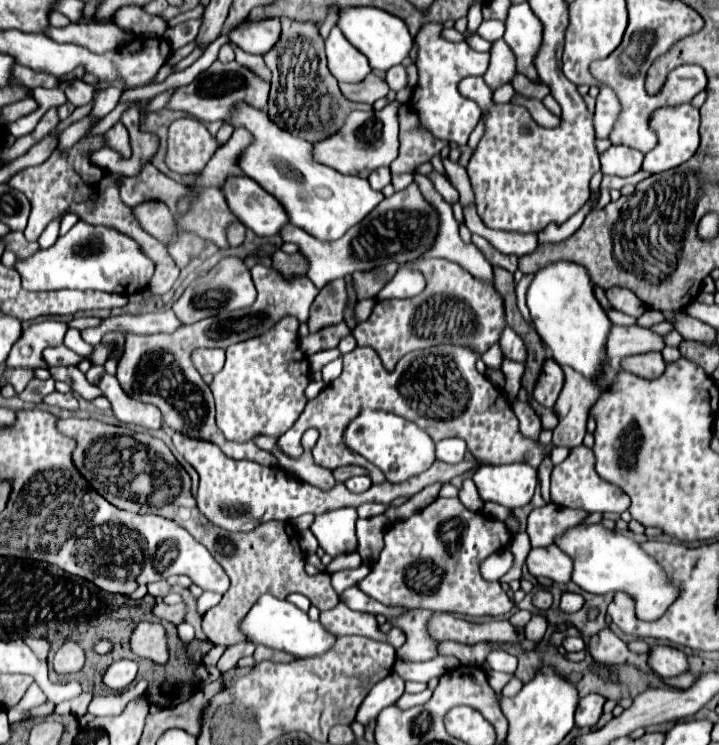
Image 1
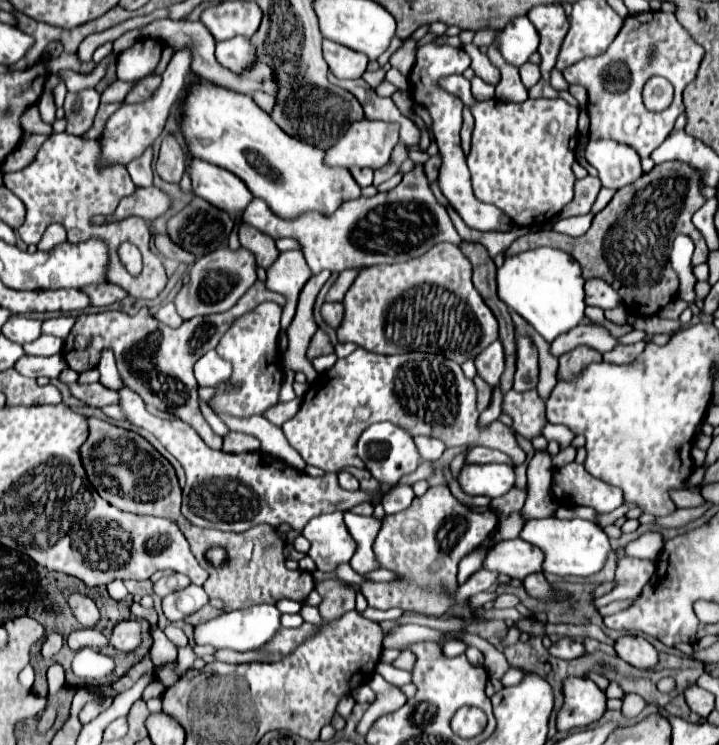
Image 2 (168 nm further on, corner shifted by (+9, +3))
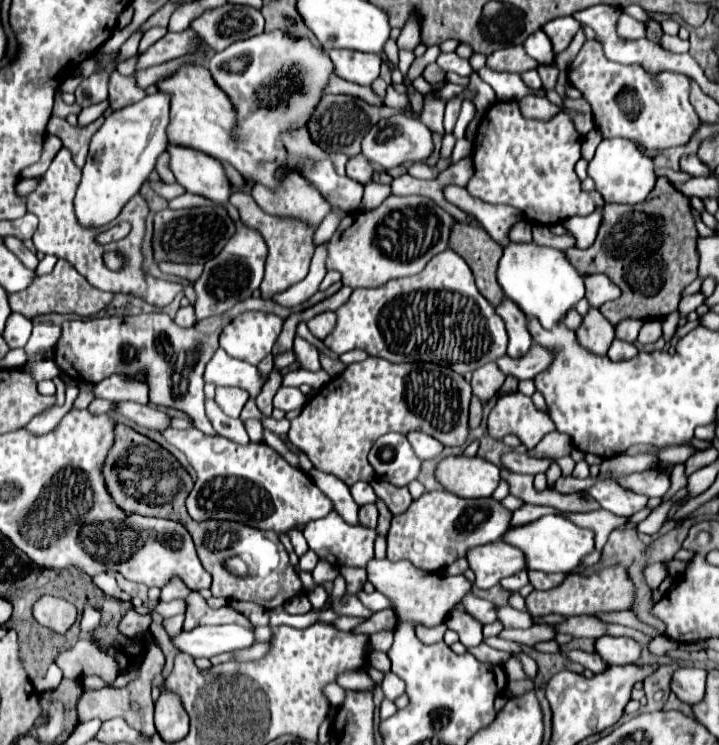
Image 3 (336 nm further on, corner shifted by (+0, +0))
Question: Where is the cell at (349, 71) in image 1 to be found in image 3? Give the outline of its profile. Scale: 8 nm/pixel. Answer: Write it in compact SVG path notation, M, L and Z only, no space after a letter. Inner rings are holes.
M330 50L330 58L338 76L360 86L370 86L378 78L382 66L380 54L366 54L356 50Z

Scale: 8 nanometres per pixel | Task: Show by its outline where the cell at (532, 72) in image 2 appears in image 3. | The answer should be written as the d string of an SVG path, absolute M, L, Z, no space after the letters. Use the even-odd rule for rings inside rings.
M536 70L522 72L520 78L522 78L522 82L524 82L528 88L532 88L532 90L540 90L540 88L542 88L542 80L540 80L540 76L538 76Z

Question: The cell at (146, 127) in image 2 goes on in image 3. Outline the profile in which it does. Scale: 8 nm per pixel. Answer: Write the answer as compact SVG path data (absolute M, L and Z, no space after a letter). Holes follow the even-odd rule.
M162 92L146 96L142 102L114 110L106 116L100 130L90 140L86 164L82 168L82 182L74 196L74 212L82 228L100 228L110 224L124 204L138 194L144 180L154 170L156 158L166 150L170 98Z

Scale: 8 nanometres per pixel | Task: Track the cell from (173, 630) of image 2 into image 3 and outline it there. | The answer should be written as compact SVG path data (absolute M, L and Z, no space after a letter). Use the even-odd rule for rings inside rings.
M172 616L172 618L164 618L162 626L170 636L176 636L178 632L182 632L182 622L184 622L184 616Z

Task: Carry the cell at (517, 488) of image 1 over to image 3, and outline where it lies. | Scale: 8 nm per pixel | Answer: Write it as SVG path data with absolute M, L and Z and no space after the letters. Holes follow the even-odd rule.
M446 456L438 462L434 476L446 492L462 498L484 498L496 490L500 468L480 456Z

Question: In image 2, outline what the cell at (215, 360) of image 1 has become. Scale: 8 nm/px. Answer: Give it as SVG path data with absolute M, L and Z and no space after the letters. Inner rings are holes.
M215 351L205 353L197 363L195 363L195 379L199 385L217 385L223 379L227 379L231 375L231 365L227 361L223 361Z

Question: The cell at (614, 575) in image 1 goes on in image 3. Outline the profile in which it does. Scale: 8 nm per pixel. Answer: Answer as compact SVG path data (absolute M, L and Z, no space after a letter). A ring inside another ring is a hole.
M542 516L534 522L512 526L500 540L520 548L526 556L526 568L540 570L540 572L572 574L580 566L580 560L594 550L594 532L588 528L580 528L562 516Z

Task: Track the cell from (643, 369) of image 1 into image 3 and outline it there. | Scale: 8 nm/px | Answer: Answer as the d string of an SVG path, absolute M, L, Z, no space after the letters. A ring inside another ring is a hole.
M614 338L612 346L608 350L608 358L610 360L628 360L628 358L632 358L636 354L638 354L638 348L634 344L624 342L624 340L618 340L618 338Z

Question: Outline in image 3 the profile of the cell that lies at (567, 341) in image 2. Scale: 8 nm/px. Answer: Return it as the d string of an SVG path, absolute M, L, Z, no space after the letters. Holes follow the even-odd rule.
M534 344L530 348L530 352L526 352L526 356L520 356L520 358L502 356L496 360L498 368L502 368L502 372L506 372L506 376L514 376L516 380L534 378L536 374L546 370L550 362L552 362L552 354L538 344Z

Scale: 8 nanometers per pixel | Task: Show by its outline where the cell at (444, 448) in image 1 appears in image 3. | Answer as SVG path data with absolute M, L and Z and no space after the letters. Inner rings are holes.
M418 430L408 432L406 438L410 440L410 446L414 448L414 454L416 454L420 460L438 458L438 456L442 454L442 450L444 450L444 446L442 446L436 438L432 438L432 436L424 434L424 432L418 432Z

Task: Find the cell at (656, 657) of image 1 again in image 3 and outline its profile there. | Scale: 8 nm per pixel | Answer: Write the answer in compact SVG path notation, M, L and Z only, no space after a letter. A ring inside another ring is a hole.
M602 636L594 642L594 650L602 656L602 660L612 664L636 664L640 658L640 646L636 640L626 636Z

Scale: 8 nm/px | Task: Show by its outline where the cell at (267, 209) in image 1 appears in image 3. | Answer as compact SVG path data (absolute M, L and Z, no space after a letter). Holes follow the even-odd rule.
M168 144L166 152L170 154L170 170L186 192L200 194L216 202L228 202L230 182L216 158L194 148L180 148L178 144Z

